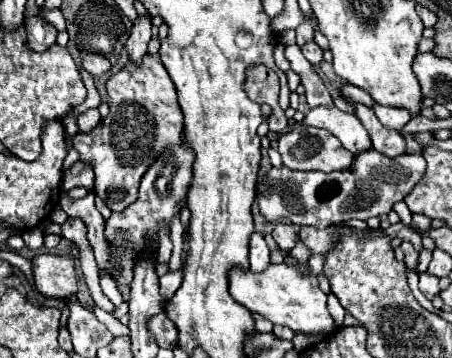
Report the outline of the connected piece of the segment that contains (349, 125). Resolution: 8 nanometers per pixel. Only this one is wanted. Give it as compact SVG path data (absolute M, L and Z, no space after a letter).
M320 105L320 107L310 109L310 113L304 117L304 125L322 127L322 129L330 131L354 155L358 151L366 151L372 147L370 137L366 133L366 129L362 127L362 123L354 115L340 111L338 107Z

